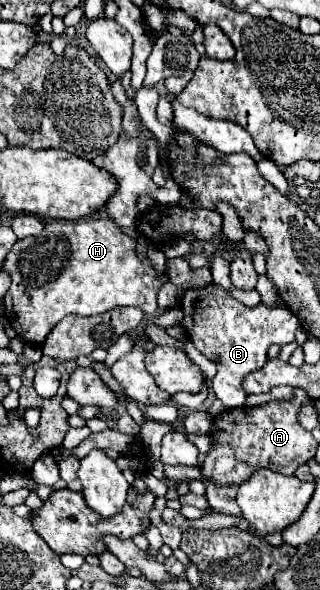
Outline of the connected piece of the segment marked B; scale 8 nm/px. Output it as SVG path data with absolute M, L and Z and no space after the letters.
M216 283L184 293L181 308L184 319L180 321L180 327L194 343L194 347L218 367L218 373L212 379L216 397L222 403L234 403L232 407L236 407L236 403L244 403L246 391L242 387L242 381L246 375L258 371L268 361L268 347L272 343L282 347L294 341L294 333L300 325L290 309L266 307L264 303L256 307L246 307Z

